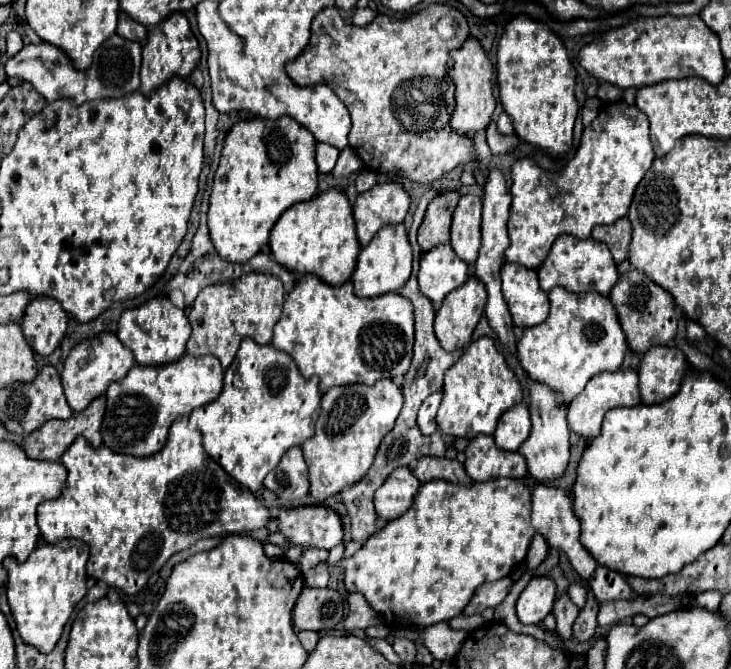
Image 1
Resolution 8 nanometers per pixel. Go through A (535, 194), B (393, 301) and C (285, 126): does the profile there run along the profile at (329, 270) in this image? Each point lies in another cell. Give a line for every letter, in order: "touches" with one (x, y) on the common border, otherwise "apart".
A: apart
B: touches (324, 281)
C: touches (284, 211)

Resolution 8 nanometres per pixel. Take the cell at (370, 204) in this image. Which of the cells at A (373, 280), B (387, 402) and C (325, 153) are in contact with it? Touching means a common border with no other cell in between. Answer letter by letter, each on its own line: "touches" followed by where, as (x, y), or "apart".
A: touches (379, 230)
B: apart
C: apart

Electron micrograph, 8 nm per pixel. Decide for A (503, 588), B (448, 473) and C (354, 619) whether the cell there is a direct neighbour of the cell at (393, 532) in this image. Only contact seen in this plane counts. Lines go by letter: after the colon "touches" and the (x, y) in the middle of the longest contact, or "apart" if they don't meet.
A: touches (478, 588)
B: touches (447, 480)
C: touches (367, 601)

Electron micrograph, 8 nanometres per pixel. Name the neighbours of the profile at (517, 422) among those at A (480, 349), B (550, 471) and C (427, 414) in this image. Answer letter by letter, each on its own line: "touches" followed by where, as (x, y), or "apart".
A: touches (505, 411)
B: touches (530, 422)
C: apart

